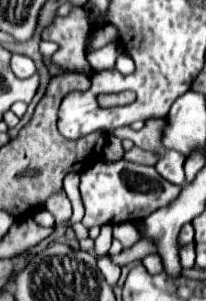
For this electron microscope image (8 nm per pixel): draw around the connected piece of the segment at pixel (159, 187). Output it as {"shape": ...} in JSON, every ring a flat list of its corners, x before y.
{"shape":[[115,161,115,163,95,163,81,173,81,197,85,205,83,225,87,229,101,227,105,223,121,223,121,221,141,221,159,207,169,205,181,193,181,187,161,179,155,167,131,163,131,161]]}

